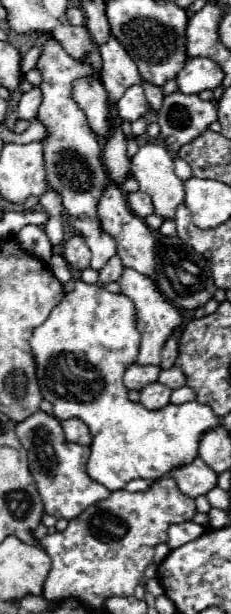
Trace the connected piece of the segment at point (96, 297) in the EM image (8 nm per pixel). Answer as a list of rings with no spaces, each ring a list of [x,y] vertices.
[[[75,282],[77,286],[63,296],[63,300],[53,308],[49,318],[35,328],[31,336],[31,352],[37,366],[37,380],[43,398],[53,404],[53,416],[59,420],[79,418],[87,424],[91,432],[91,454],[87,460],[87,474],[109,488],[111,492],[125,488],[127,482],[135,478],[163,478],[175,466],[187,464],[197,458],[201,436],[215,428],[215,416],[207,404],[185,402],[167,404],[159,410],[147,410],[143,404],[131,402],[127,398],[127,388],[123,386],[123,372],[129,364],[137,360],[139,352],[139,330],[137,330],[137,310],[131,298],[123,294],[111,294],[103,286]]]

